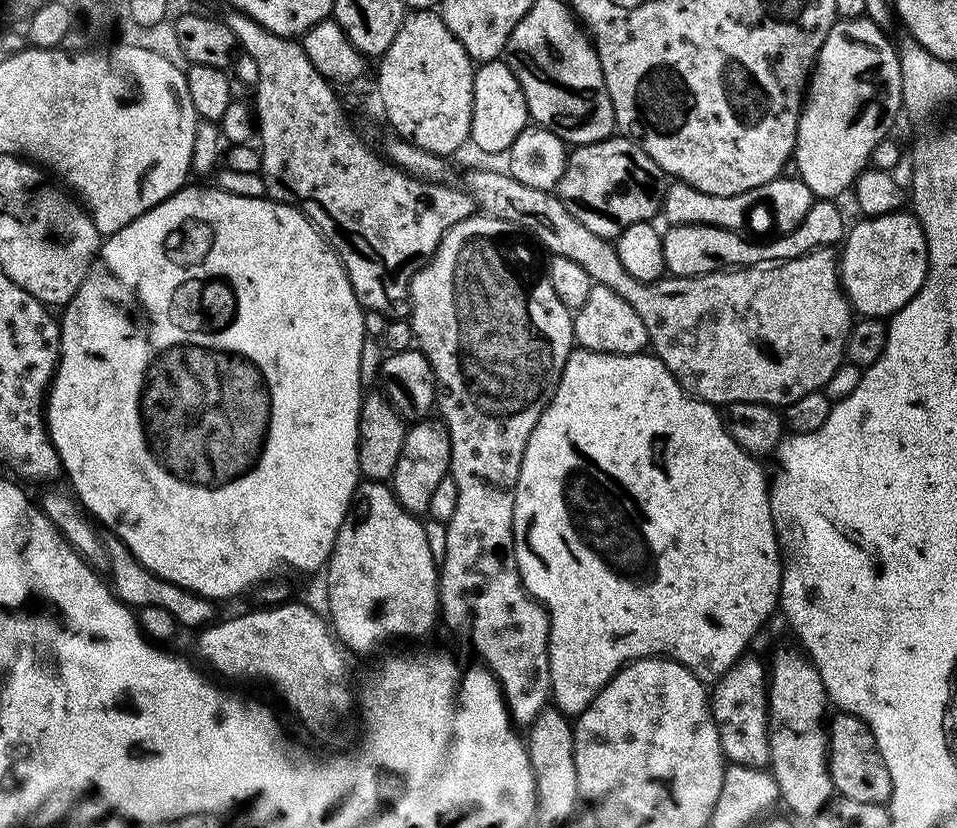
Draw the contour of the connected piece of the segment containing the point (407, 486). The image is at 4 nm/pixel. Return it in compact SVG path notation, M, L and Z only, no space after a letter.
M436 418L417 420L405 431L402 454L398 454L398 466L394 466L390 481L391 490L406 511L417 518L423 517L438 482L450 475L451 466L450 438L443 423Z

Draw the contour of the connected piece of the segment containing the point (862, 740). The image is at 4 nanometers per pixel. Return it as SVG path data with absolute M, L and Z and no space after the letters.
M841 711L840 716L831 717L830 739L828 742L828 769L832 779L832 787L839 795L854 798L854 802L870 802L871 804L887 805L892 799L892 778L888 763L884 760L876 739L865 720L853 716L850 712Z

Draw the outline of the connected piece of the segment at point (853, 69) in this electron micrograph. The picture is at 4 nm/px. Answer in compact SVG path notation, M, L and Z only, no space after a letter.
M867 15L859 16L853 20L837 19L832 25L830 34L826 34L826 42L822 42L820 53L816 56L814 71L810 76L810 83L806 88L806 99L800 109L800 121L798 122L798 130L796 131L796 151L794 153L795 171L798 178L802 182L806 182L806 186L810 186L813 197L816 198L840 198L844 191L851 189L861 172L869 167L872 155L874 154L874 146L878 146L878 142L889 139L892 127L896 124L896 115L901 115L904 99L902 98L902 70L900 69L900 59L896 53L897 45L888 41L888 36L875 24L874 21L868 20Z

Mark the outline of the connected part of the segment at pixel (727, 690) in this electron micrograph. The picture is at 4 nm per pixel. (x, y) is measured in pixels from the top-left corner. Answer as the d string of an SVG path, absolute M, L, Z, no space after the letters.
M741 658L737 660L732 668L729 668L723 676L715 681L716 692L714 688L710 696L710 703L716 717L716 729L720 732L720 741L725 757L734 764L745 764L751 768L764 768L771 761L770 742L768 741L770 680L766 675L765 665L763 668L758 661L748 659Z

